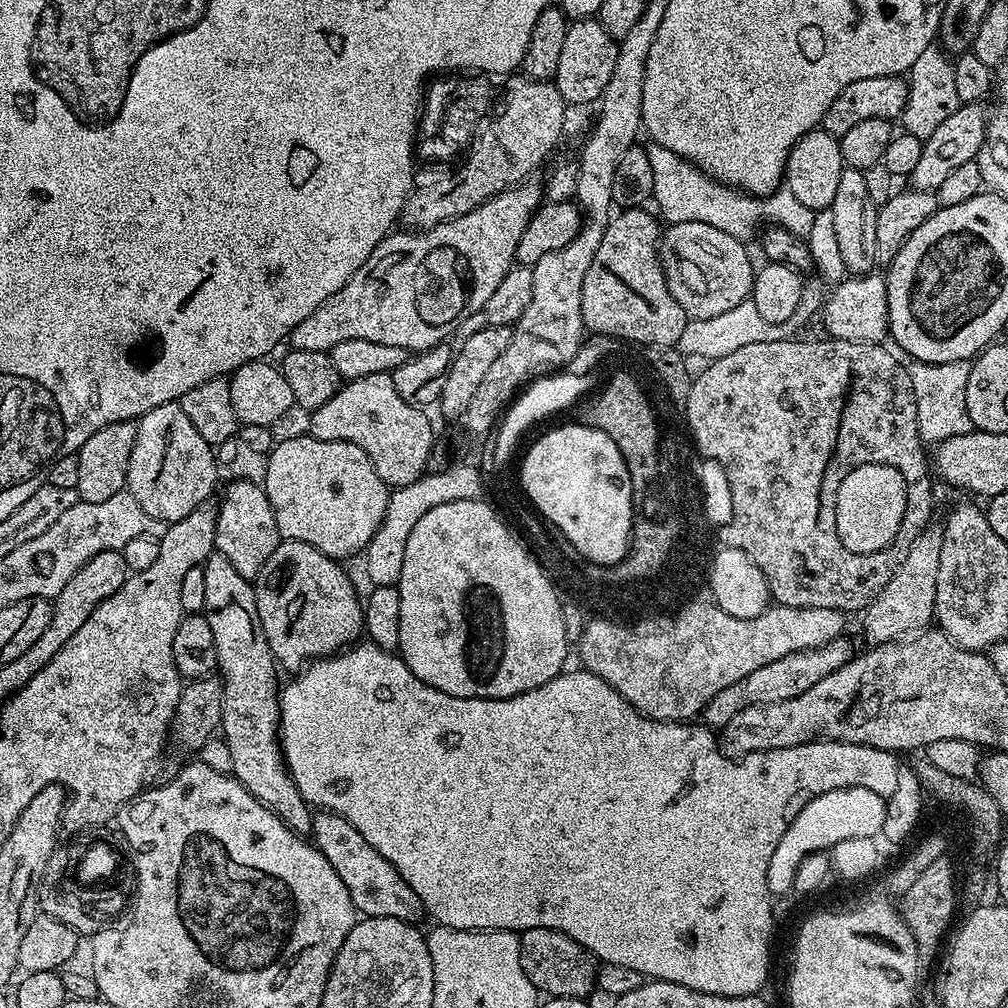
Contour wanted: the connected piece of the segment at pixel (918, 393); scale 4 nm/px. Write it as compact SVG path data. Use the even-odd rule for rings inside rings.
M915 360L907 365L907 369L911 385L914 386L915 406L918 408L919 430L923 441L937 444L946 438L973 431L969 411L966 410L966 385L972 369L969 361L924 363Z

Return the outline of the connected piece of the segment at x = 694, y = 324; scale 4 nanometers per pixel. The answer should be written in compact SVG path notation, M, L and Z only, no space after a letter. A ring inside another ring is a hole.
M811 282L807 283L803 288L801 298L798 300L797 309L794 310L790 318L786 318L785 322L780 323L768 322L759 313L758 308L750 298L743 300L738 306L734 306L731 310L726 310L723 314L718 314L717 317L689 319L679 338L679 350L683 355L691 353L702 354L713 361L734 353L739 347L750 346L751 343L780 342L797 339L812 318L815 315L817 317L821 313L825 299L826 294L824 290L821 291Z

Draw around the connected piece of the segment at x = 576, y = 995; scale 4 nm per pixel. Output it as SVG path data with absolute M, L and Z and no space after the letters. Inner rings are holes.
M528 928L519 933L519 938L522 970L526 970L526 978L534 982L537 993L548 998L561 996L582 1000L591 997L592 988L594 992L597 987L598 961L591 952L574 942L574 938L549 928Z

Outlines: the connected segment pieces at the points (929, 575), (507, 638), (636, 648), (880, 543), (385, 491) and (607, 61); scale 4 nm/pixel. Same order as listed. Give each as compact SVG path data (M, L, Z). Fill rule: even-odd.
M929 522L918 534L918 538L914 538L910 550L906 550L906 559L903 560L902 566L898 566L894 578L890 578L890 582L882 586L878 598L874 598L864 609L864 636L869 640L869 645L890 644L905 634L915 634L927 629L933 623L935 584L938 582L943 532L943 523Z
M481 498L479 500L442 502L442 506L434 506L434 510L422 514L422 518L418 518L418 522L414 522L414 530L410 530L410 538L406 538L406 559L402 561L402 574L398 585L400 589L398 655L406 662L406 666L415 676L422 678L422 682L426 682L446 694L458 698L501 700L517 696L526 690L534 690L538 686L550 682L550 678L560 675L568 664L566 662L568 656L570 657L570 647L566 642L564 612L560 608L558 594L553 594L552 588L549 588L549 579L545 579L545 573L540 568L540 561L532 555L526 547L525 541L515 532L516 537L504 525L505 517L495 508L496 513L486 500Z
M685 603L679 609L676 624L672 620L651 620L651 623L640 624L637 628L612 627L610 624L592 624L584 636L584 654L579 661L588 664L608 677L622 694L643 716L651 720L691 721L699 717L704 707L718 694L718 690L726 690L726 686L734 686L738 678L746 678L758 666L766 666L766 662L774 662L778 658L786 658L786 654L794 654L798 650L810 650L822 646L831 640L841 639L845 635L845 613L825 608L799 608L776 604L770 606L758 618L743 620L729 618L710 607L695 607Z
M866 463L858 465L839 483L835 499L835 529L839 541L851 553L880 552L892 543L905 516L905 476L889 464Z
M304 435L302 437L279 441L279 443L268 452L266 461L268 461L268 465L264 468L262 487L264 493L270 498L270 506L274 510L274 522L278 522L278 530L283 539L306 542L310 546L314 546L314 550L322 550L322 554L331 556L333 560L338 561L343 561L345 559L344 556L352 556L355 552L360 554L367 549L369 542L371 542L374 538L374 534L378 530L378 526L384 521L384 515L388 509L390 489L388 485L382 482L382 478L378 478L378 470L374 470L370 458L361 450L361 448L354 446L350 442L322 442L313 436Z
M599 19L572 20L566 30L566 39L562 45L562 54L558 58L558 70L554 77L554 83L562 98L569 105L588 104L599 101L600 96L606 90L606 82L610 82L610 74L614 74L614 61L618 59L618 44L610 34L600 25Z

